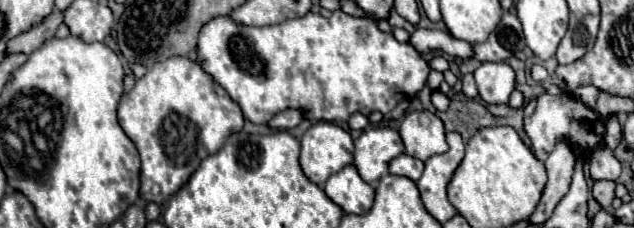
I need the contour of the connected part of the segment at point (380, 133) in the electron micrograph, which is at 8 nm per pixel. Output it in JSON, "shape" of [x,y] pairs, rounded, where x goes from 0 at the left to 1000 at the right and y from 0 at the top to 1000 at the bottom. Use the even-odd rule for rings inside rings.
{"shape":[[[576,561],[560,614],[560,728],[576,798],[591,816],[620,693],[636,675],[636,623],[620,561]]]}

